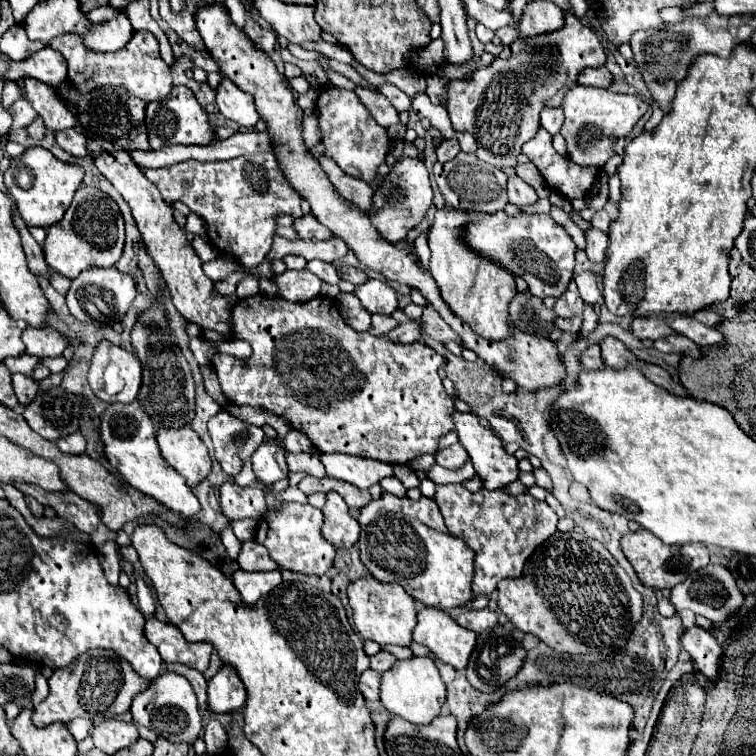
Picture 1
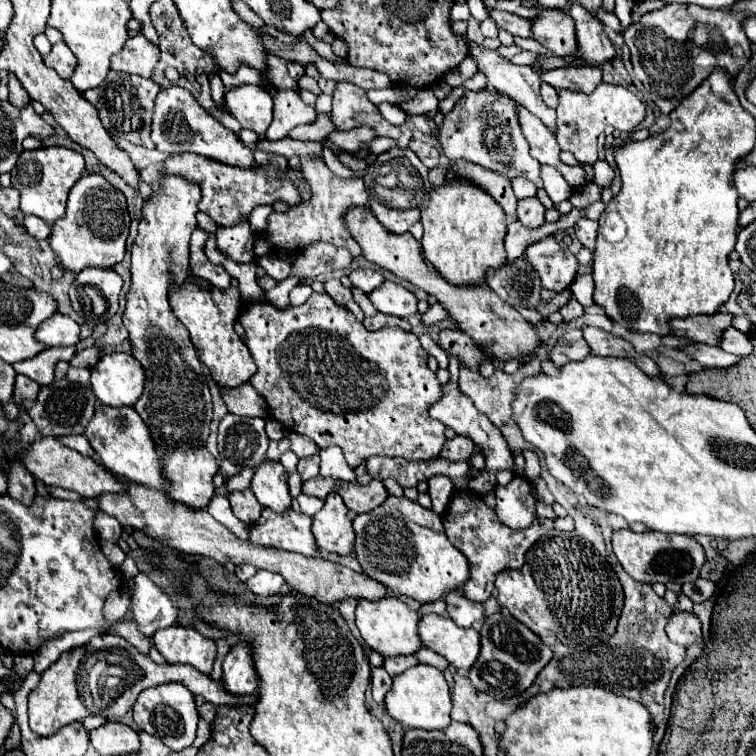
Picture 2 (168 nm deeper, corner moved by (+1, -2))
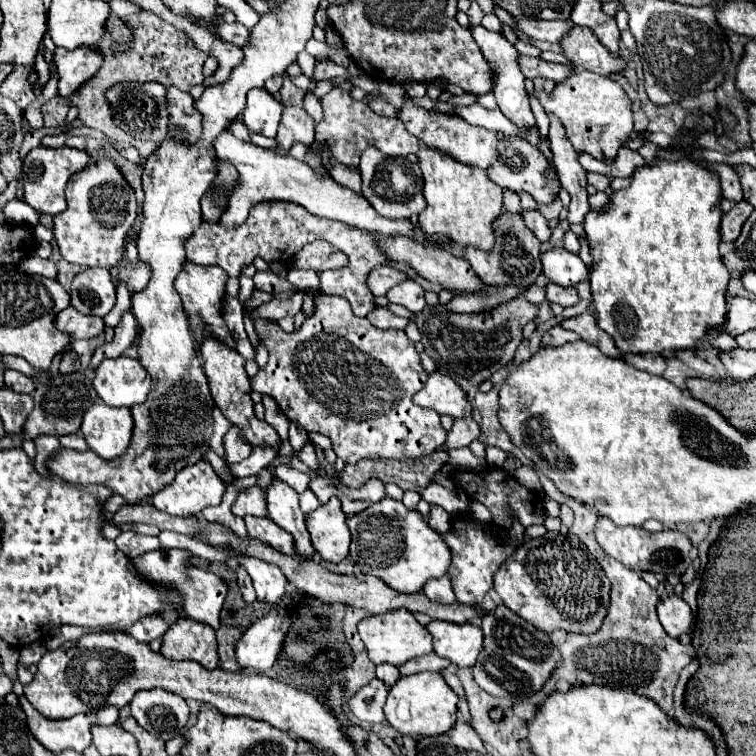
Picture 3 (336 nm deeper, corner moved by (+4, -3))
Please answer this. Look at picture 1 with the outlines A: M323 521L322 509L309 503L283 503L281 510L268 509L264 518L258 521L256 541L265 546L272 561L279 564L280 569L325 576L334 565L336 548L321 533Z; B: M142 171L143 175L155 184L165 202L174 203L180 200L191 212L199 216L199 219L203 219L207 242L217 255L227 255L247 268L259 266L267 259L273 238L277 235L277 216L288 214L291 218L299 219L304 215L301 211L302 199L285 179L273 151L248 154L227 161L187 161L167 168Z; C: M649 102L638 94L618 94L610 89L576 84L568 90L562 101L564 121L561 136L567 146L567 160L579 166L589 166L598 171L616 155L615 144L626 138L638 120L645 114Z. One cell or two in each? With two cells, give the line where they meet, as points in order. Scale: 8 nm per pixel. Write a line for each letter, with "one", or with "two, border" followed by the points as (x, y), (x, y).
A: one
B: one
C: one

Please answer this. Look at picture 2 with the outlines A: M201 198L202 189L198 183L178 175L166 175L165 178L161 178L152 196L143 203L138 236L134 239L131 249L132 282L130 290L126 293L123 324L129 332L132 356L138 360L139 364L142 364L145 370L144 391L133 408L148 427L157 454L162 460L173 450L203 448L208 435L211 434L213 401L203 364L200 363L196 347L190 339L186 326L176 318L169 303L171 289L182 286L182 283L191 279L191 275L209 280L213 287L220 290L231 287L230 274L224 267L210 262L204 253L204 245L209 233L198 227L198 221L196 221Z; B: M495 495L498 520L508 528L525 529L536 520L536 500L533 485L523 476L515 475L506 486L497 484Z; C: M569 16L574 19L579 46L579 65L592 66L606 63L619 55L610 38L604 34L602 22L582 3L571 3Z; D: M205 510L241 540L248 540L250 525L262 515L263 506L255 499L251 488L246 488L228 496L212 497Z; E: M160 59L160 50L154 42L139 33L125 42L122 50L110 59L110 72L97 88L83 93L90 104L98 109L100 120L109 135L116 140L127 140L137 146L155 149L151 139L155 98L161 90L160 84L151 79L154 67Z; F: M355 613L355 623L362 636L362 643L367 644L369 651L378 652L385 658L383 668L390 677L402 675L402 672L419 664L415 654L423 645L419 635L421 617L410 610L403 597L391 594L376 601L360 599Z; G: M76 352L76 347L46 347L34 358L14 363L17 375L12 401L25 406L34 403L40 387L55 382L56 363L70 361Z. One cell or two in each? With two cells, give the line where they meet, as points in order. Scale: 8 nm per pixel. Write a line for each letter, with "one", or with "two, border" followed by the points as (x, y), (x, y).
A: two, border (198, 227), (191, 234), (189, 241), (188, 263), (191, 274)
B: one
C: one
D: two, border (227, 496), (232, 512), (249, 525)
E: two, border (111, 69), (131, 74), (150, 78)
F: two, border (414, 655), (391, 655), (385, 659)
G: two, border (17, 375), (20, 373), (28, 375), (41, 385)

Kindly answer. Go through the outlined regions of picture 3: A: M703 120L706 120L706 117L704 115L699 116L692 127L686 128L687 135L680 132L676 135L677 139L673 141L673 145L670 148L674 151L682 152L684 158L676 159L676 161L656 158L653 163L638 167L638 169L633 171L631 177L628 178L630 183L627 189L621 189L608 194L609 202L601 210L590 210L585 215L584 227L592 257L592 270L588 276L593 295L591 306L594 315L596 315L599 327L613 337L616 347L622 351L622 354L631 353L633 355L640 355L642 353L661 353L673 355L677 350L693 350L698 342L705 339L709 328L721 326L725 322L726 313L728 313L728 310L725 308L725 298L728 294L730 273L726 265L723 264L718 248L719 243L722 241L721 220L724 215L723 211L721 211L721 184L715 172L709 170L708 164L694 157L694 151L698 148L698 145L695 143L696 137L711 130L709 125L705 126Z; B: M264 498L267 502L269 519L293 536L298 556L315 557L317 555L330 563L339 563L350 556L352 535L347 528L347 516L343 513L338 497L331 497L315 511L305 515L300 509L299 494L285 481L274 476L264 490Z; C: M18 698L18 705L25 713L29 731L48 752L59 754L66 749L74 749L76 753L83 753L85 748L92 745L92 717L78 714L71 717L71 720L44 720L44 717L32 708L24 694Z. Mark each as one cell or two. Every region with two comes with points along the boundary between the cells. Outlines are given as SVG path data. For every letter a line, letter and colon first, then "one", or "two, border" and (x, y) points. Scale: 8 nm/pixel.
A: one
B: two, border (306, 515), (304, 517), (305, 525), (316, 554)
C: one

